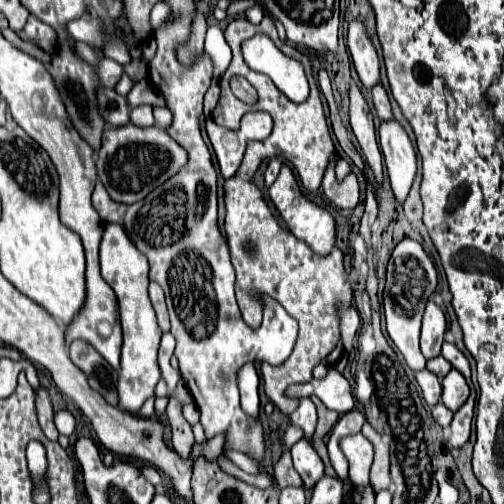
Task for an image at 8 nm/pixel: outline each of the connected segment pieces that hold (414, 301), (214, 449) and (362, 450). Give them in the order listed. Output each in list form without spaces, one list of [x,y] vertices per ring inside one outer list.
[[[403,239],[395,247],[389,259],[389,265],[387,265],[387,283],[383,291],[383,313],[385,313],[385,323],[387,323],[385,327],[387,327],[391,341],[401,351],[401,355],[405,357],[405,363],[413,371],[425,369],[425,357],[419,351],[419,329],[421,329],[421,317],[423,317],[425,303],[435,291],[435,287],[437,287],[437,271],[435,271],[433,261],[427,257],[427,253],[417,241]]]
[[[215,435],[205,445],[201,445],[201,451],[205,451],[205,455],[209,455],[209,459],[217,459],[223,449],[221,445],[225,445],[225,435]]]
[[[347,435],[339,441],[349,461],[349,479],[353,485],[369,485],[369,467],[373,461],[373,445],[361,435]]]

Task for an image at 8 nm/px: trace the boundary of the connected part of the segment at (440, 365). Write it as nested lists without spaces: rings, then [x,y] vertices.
[[[439,355],[439,357],[435,357],[435,359],[429,359],[429,361],[427,361],[427,369],[429,369],[431,373],[435,373],[439,379],[443,379],[443,377],[451,371],[451,363],[449,363],[449,361],[445,361],[445,359]]]

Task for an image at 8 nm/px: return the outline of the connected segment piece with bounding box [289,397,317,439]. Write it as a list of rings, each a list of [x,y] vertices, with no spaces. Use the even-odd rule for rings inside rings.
[[[303,397],[299,401],[299,407],[289,417],[293,423],[297,423],[305,431],[305,439],[311,439],[311,435],[315,433],[315,425],[317,425],[317,413],[315,413],[313,401],[309,397]]]

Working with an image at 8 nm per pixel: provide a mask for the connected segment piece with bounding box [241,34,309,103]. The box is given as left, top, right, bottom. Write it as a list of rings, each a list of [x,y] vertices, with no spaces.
[[[256,34],[241,46],[246,64],[254,71],[265,73],[271,81],[295,103],[301,103],[309,95],[307,77],[303,65],[297,59],[283,55],[267,35]]]

